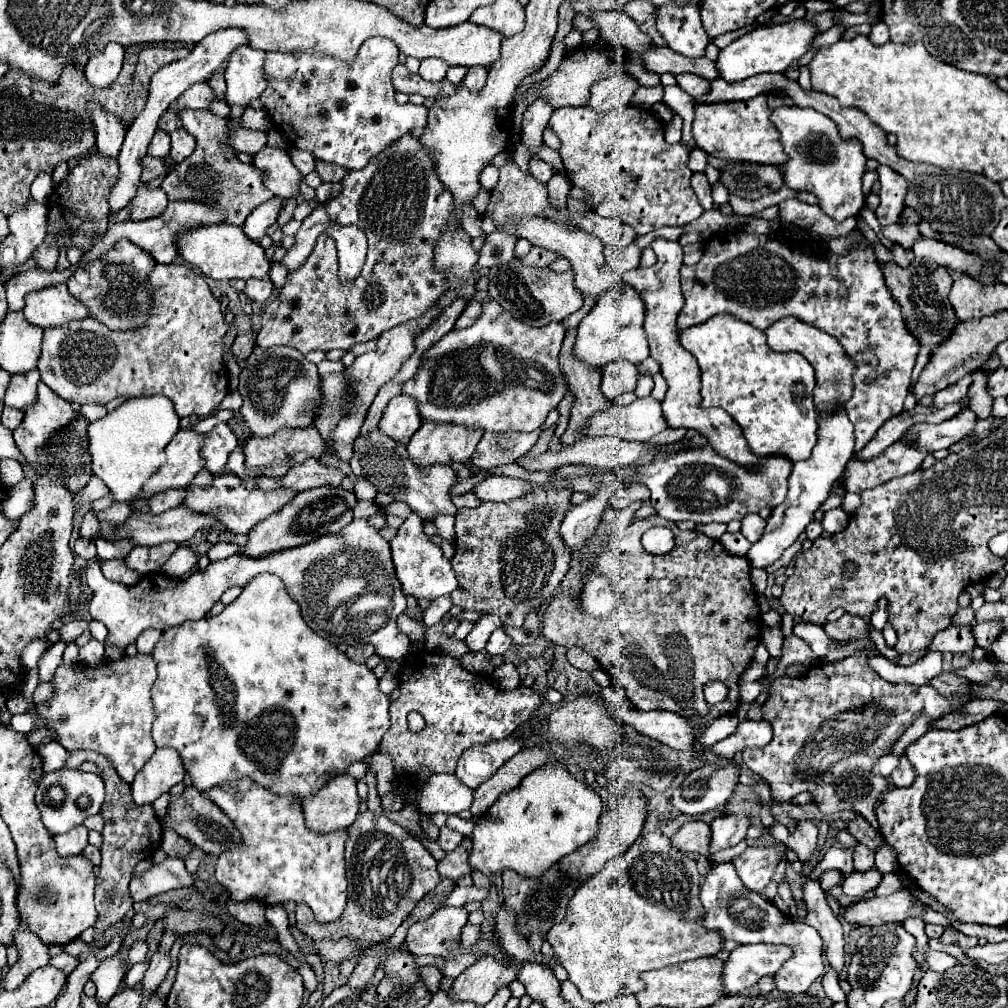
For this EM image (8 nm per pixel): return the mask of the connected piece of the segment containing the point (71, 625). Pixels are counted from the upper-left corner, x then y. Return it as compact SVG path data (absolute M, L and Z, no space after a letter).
M74 620L74 622L68 622L60 628L60 640L62 642L74 642L84 630L88 630L88 622L84 620Z

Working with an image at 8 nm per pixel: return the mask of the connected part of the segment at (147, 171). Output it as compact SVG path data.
M144 156L142 160L142 182L150 182L158 176L166 174L166 166L162 160L156 160L152 156Z

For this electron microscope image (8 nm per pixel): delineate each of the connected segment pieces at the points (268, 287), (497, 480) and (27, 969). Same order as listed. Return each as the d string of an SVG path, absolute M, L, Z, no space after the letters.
M250 278L248 282L246 282L246 290L244 290L244 294L252 300L252 302L266 302L270 296L272 296L272 290L274 290L274 286L272 286L272 282L268 280L268 278Z
M488 476L484 482L476 484L472 490L482 502L508 502L508 500L520 498L524 494L524 488L528 488L528 482L524 480Z
M24 926L16 932L16 948L18 948L18 962L8 970L4 978L4 988L12 990L18 988L36 968L46 966L50 960L48 946L38 940L38 936L24 930Z

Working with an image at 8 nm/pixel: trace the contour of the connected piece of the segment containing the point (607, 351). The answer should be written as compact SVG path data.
M622 282L616 288L606 290L602 296L598 296L598 302L594 310L578 324L578 336L576 336L576 358L602 368L614 360L630 360L634 364L640 364L650 356L648 352L648 340L644 332L644 300L636 288Z

